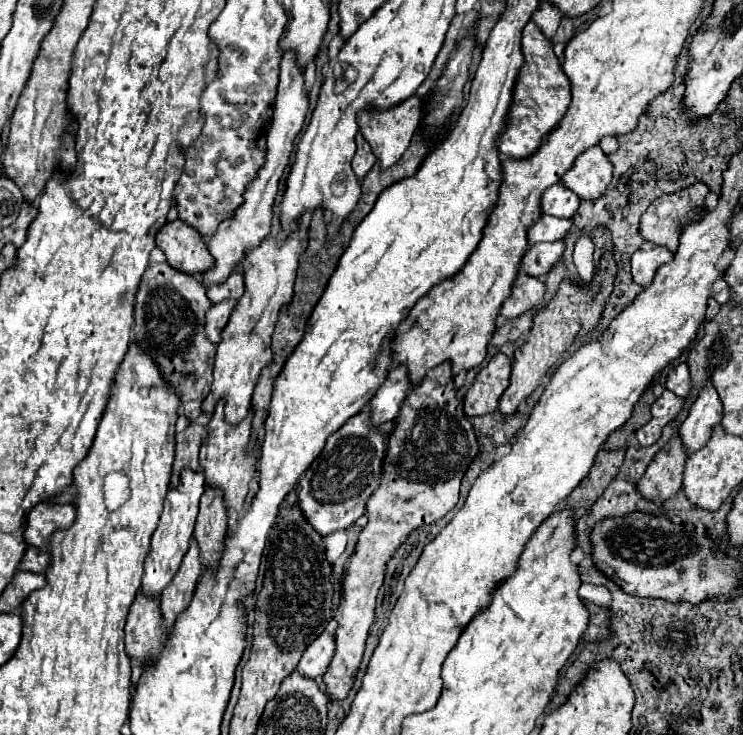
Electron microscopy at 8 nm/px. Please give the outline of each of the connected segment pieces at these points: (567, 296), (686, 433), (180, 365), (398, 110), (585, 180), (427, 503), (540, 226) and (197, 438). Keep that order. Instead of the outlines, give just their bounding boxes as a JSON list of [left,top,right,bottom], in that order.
[[499,252,617,416],[679,380,723,452],[133,262,215,420],[359,96,423,168],[559,146,613,200],[323,362,479,700],[527,216,571,244],[175,422,205,470]]

